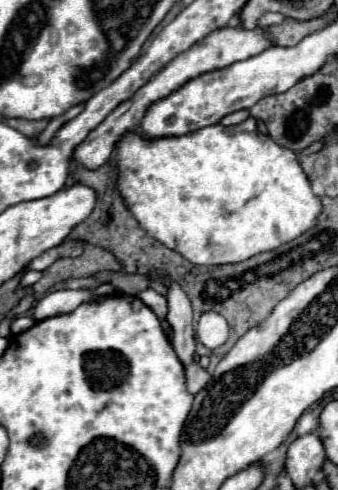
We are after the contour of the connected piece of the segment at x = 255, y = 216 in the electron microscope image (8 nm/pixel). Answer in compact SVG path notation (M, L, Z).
M247 118L241 124L235 126L223 126L223 124L213 124L213 126L205 126L199 128L195 132L183 134L183 136L165 136L165 138L145 138L139 130L131 130L125 136L121 136L121 140L115 144L115 154L113 160L117 164L119 170L119 178L117 178L117 188L123 196L123 202L127 206L127 210L135 216L135 220L139 222L139 226L153 236L155 240L159 240L161 244L165 244L171 250L177 250L183 258L187 258L191 264L233 264L233 262L243 262L255 254L273 250L277 246L281 246L283 242L289 242L293 238L297 238L299 234L307 232L313 224L315 218L319 216L321 210L321 202L319 198L311 192L311 184L307 180L307 176L303 174L303 168L299 166L297 154L279 146L277 142L273 142L267 134L257 132L257 122L253 118Z

